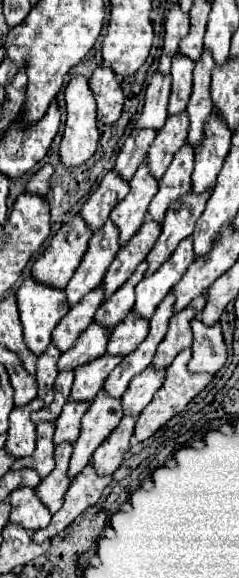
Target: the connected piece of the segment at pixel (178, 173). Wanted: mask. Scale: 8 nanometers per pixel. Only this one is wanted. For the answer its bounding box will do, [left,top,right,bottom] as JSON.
[148,145,194,223]

